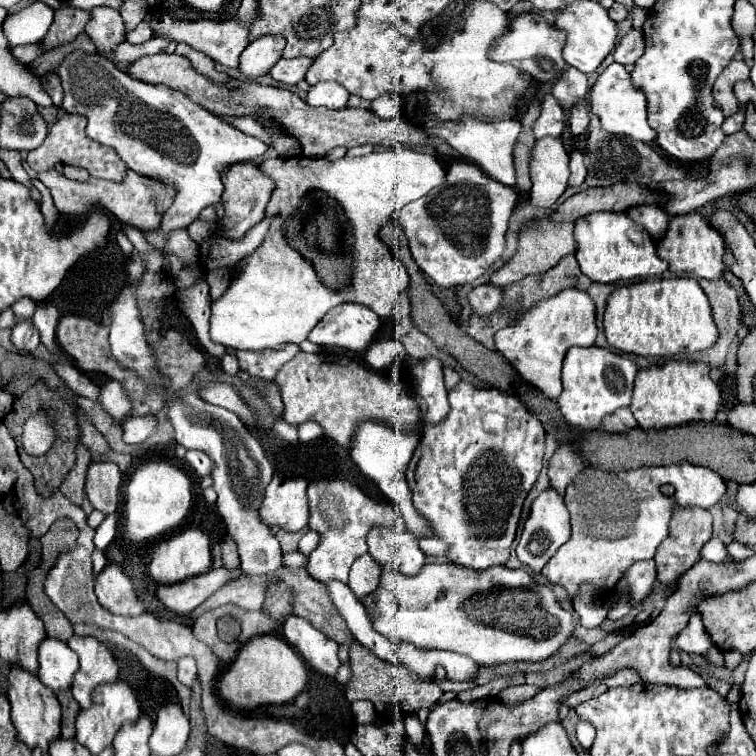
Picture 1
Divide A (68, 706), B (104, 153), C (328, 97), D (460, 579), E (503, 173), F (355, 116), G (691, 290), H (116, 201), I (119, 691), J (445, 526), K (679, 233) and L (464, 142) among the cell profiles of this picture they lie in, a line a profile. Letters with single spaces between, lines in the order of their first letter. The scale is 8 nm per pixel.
A
B
C
D
E L
F
G
H
I
J
K

